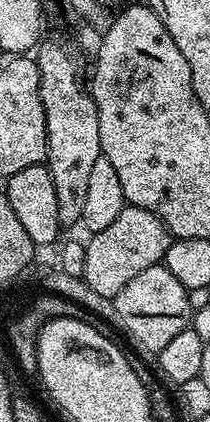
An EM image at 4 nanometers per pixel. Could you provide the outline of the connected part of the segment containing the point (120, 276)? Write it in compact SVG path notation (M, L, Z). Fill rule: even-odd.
M130 204L124 205L121 216L117 216L109 228L91 234L88 239L85 242L85 268L81 278L87 281L88 288L97 297L107 300L114 300L121 288L125 288L125 284L137 276L137 272L145 272L145 268L160 265L173 241L160 218L153 216L153 212L145 212L145 208Z

